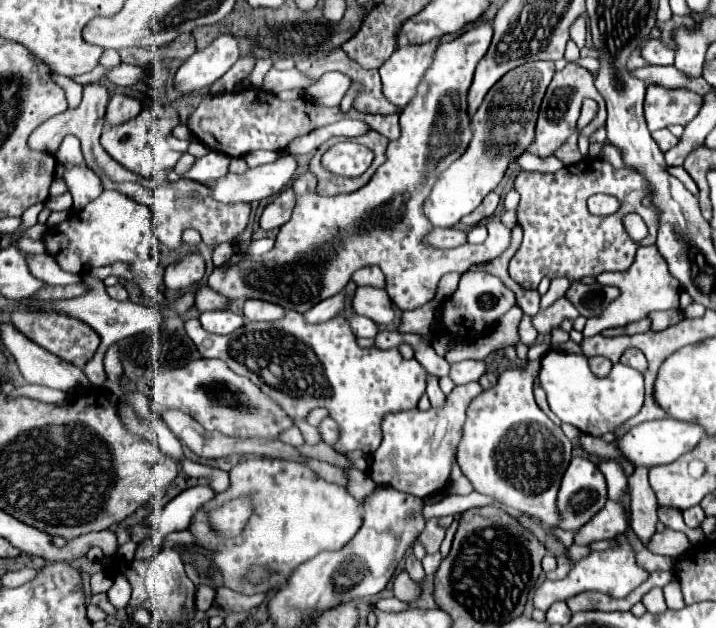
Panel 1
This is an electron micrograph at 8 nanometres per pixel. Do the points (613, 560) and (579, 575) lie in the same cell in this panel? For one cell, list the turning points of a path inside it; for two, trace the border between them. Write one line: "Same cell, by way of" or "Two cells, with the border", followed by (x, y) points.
Same cell, by way of (591, 578)

